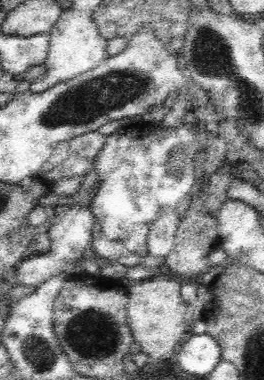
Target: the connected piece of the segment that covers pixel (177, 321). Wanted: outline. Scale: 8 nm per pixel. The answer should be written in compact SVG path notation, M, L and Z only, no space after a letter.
M161 276L152 277L144 281L136 281L132 286L127 287L129 302L126 304L126 318L132 338L140 344L141 352L148 355L148 360L160 362L168 360L173 356L174 346L180 342L182 334L186 329L186 307L187 302L182 299L180 294L181 284L176 280L166 280Z

